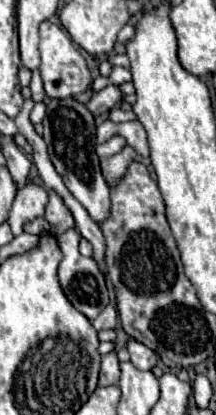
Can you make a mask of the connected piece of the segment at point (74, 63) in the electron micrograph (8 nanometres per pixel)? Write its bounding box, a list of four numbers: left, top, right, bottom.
[39,22,91,98]

